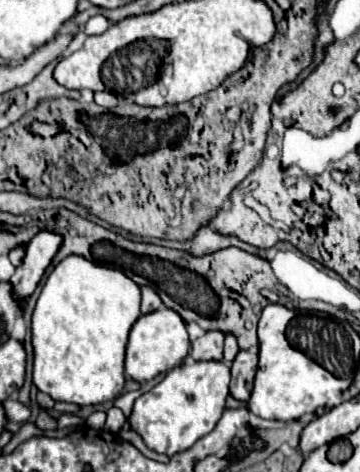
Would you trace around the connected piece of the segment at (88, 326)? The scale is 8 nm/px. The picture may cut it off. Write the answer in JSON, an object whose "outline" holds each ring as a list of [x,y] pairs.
{"outline":[[[81,256],[63,258],[49,274],[33,312],[33,384],[53,400],[79,406],[101,404],[121,394],[125,384],[125,344],[133,322],[141,316],[139,286],[123,272],[111,266],[89,262]]]}

